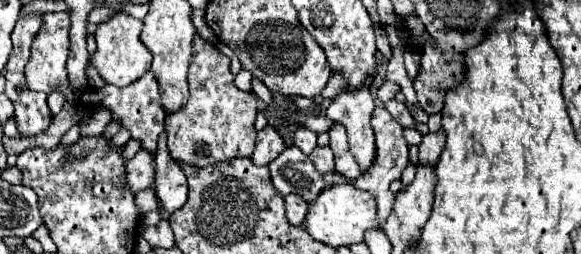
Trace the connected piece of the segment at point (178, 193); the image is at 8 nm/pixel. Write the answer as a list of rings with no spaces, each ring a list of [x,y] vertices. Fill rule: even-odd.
[[[159,139],[157,145],[157,175],[155,175],[155,193],[167,215],[181,209],[187,201],[187,179],[181,167],[169,157],[167,145]]]

